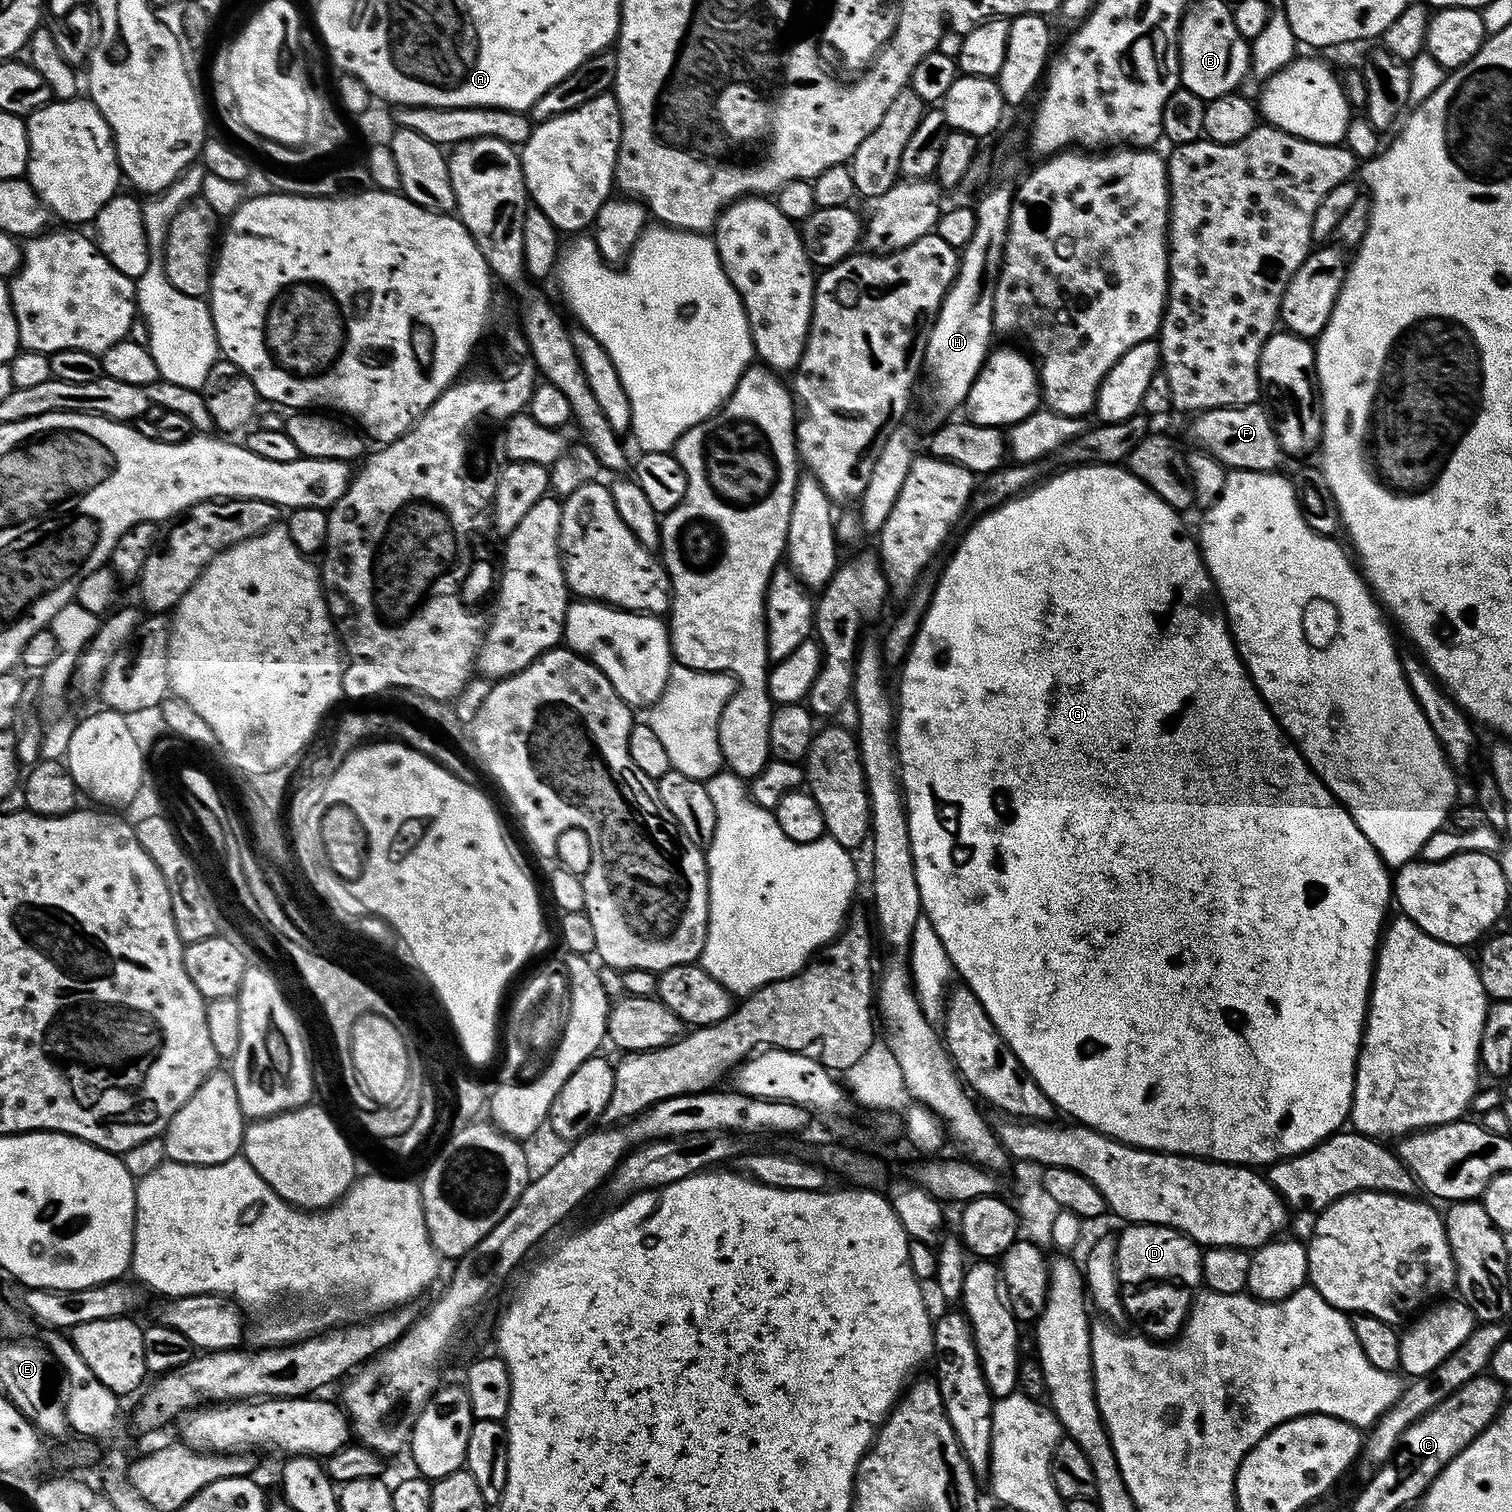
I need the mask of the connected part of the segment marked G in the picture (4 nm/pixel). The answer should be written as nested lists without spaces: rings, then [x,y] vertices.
[[[1082,464],[1082,465],[1079,465],[1079,466],[1068,466],[1068,467],[1065,467],[1065,468],[1064,468],[1064,469],[1063,469],[1063,470],[1060,470],[1060,473],[1058,473],[1058,474],[1057,474],[1057,476],[1052,476],[1052,477],[1051,477],[1051,476],[1052,476],[1052,475],[1049,475],[1049,476],[1048,476],[1048,477],[1047,477],[1047,479],[1045,479],[1045,480],[1044,480],[1044,481],[1043,481],[1043,482],[1041,482],[1041,483],[1039,483],[1039,484],[1037,484],[1037,485],[1036,485],[1036,487],[1034,487],[1034,488],[1029,488],[1029,489],[1028,489],[1028,491],[1027,491],[1027,492],[1025,492],[1025,493],[1024,493],[1024,495],[1022,495],[1022,496],[1016,496],[1016,497],[1014,497],[1014,499],[1012,499],[1012,500],[1007,500],[1007,502],[1006,502],[1006,503],[1005,503],[1005,504],[1001,504],[1001,505],[1000,505],[1000,507],[998,507],[998,508],[993,508],[993,509],[992,509],[992,511],[991,511],[991,512],[986,512],[986,513],[983,513],[983,515],[981,515],[981,516],[980,516],[980,517],[979,517],[979,519],[977,519],[977,520],[980,520],[980,521],[978,521],[978,522],[977,522],[977,524],[976,524],[976,525],[974,525],[974,526],[973,526],[973,528],[972,528],[972,529],[970,529],[970,530],[969,530],[969,532],[968,532],[968,533],[966,533],[966,534],[965,534],[965,536],[964,536],[964,541],[962,541],[962,542],[961,542],[961,544],[960,544],[960,546],[959,546],[959,547],[958,547],[958,548],[957,548],[957,550],[956,550],[956,553],[954,553],[954,554],[953,554],[953,556],[952,556],[952,557],[950,557],[950,558],[949,558],[949,560],[948,560],[948,565],[946,565],[946,566],[945,566],[945,568],[944,568],[944,573],[942,573],[942,574],[941,574],[941,576],[940,576],[940,581],[939,581],[939,580],[938,580],[938,579],[937,579],[937,580],[936,580],[936,581],[935,581],[935,584],[934,584],[934,591],[933,591],[933,594],[932,594],[932,601],[930,601],[930,602],[929,602],[929,604],[928,604],[928,609],[926,609],[926,611],[924,611],[924,616],[923,616],[923,617],[922,617],[922,618],[921,618],[921,619],[920,619],[920,628],[919,628],[919,629],[918,629],[918,631],[917,631],[917,632],[916,632],[916,637],[915,637],[915,638],[913,638],[913,640],[912,640],[912,646],[911,646],[911,648],[909,648],[909,649],[908,649],[908,654],[907,654],[907,656],[905,656],[905,657],[904,657],[904,659],[903,659],[903,661],[902,661],[902,667],[904,667],[904,673],[902,673],[902,674],[901,674],[901,676],[900,676],[900,696],[899,696],[899,692],[898,692],[898,719],[897,719],[897,720],[896,720],[896,721],[895,721],[895,724],[894,724],[894,743],[895,743],[895,746],[896,746],[896,750],[897,750],[897,753],[898,753],[898,775],[899,775],[899,777],[900,777],[900,779],[901,779],[901,781],[902,781],[902,791],[903,791],[903,793],[904,793],[904,798],[905,798],[905,801],[906,801],[906,811],[907,811],[907,814],[908,814],[908,829],[909,829],[909,830],[910,830],[910,842],[911,842],[911,843],[912,843],[912,857],[913,857],[913,858],[914,858],[914,874],[915,874],[915,875],[916,875],[916,877],[917,877],[917,878],[918,878],[918,894],[919,894],[919,895],[920,895],[920,906],[921,906],[921,909],[922,909],[922,912],[923,912],[923,915],[924,915],[924,916],[925,916],[925,917],[926,917],[926,919],[928,919],[928,921],[930,921],[930,923],[931,923],[931,924],[932,924],[932,925],[933,925],[933,926],[934,926],[934,930],[935,930],[935,931],[936,931],[936,933],[937,933],[937,934],[938,934],[938,938],[939,938],[939,939],[940,939],[940,941],[941,941],[941,942],[942,942],[942,946],[943,946],[943,947],[944,947],[944,949],[945,949],[945,950],[946,950],[946,954],[947,954],[947,955],[948,955],[948,957],[949,957],[949,958],[950,958],[950,962],[951,962],[951,963],[952,963],[952,967],[953,967],[953,969],[955,969],[955,971],[956,971],[956,972],[957,972],[957,973],[958,973],[958,976],[961,976],[961,978],[962,978],[962,979],[964,979],[964,980],[961,980],[961,981],[963,981],[963,983],[964,983],[964,984],[965,984],[965,985],[966,985],[966,986],[967,986],[967,987],[968,987],[968,988],[969,988],[969,989],[970,989],[970,990],[971,990],[971,992],[972,992],[972,993],[974,993],[974,995],[976,995],[976,997],[977,997],[977,998],[978,998],[978,1002],[982,1002],[982,1006],[983,1006],[983,1007],[984,1007],[984,1009],[985,1009],[985,1010],[986,1010],[986,1014],[990,1014],[990,1018],[991,1018],[991,1019],[992,1019],[992,1021],[993,1021],[993,1022],[994,1022],[994,1026],[995,1026],[995,1027],[996,1027],[996,1029],[997,1029],[997,1030],[999,1030],[999,1032],[1000,1032],[1000,1036],[1001,1036],[1001,1037],[1002,1037],[1002,1039],[1004,1039],[1004,1040],[1005,1040],[1005,1041],[1006,1041],[1006,1042],[1007,1042],[1007,1044],[1008,1044],[1008,1049],[1010,1049],[1010,1050],[1011,1050],[1011,1051],[1012,1051],[1012,1052],[1013,1052],[1013,1054],[1014,1054],[1014,1055],[1015,1055],[1015,1056],[1016,1056],[1016,1057],[1017,1057],[1017,1058],[1019,1058],[1019,1060],[1020,1060],[1020,1067],[1021,1067],[1021,1069],[1023,1069],[1023,1071],[1024,1071],[1024,1072],[1025,1072],[1025,1073],[1027,1073],[1027,1075],[1029,1075],[1029,1076],[1032,1076],[1032,1077],[1033,1077],[1033,1078],[1034,1078],[1034,1082],[1038,1082],[1038,1086],[1039,1086],[1039,1087],[1040,1087],[1040,1089],[1042,1089],[1042,1091],[1044,1091],[1044,1092],[1045,1092],[1045,1094],[1047,1094],[1047,1095],[1048,1095],[1048,1096],[1049,1096],[1049,1097],[1050,1097],[1050,1099],[1052,1099],[1052,1102],[1053,1102],[1053,1104],[1055,1104],[1055,1105],[1056,1105],[1056,1107],[1057,1107],[1057,1109],[1059,1109],[1059,1111],[1060,1111],[1060,1112],[1061,1112],[1061,1113],[1063,1113],[1063,1112],[1065,1112],[1065,1114],[1066,1114],[1066,1115],[1068,1115],[1068,1116],[1073,1116],[1073,1118],[1074,1118],[1074,1119],[1076,1119],[1076,1120],[1073,1120],[1073,1121],[1075,1121],[1075,1123],[1076,1123],[1076,1124],[1077,1124],[1077,1125],[1080,1125],[1080,1126],[1083,1126],[1083,1127],[1086,1127],[1086,1128],[1092,1128],[1092,1129],[1093,1129],[1093,1130],[1095,1130],[1095,1132],[1101,1132],[1101,1133],[1102,1133],[1102,1135],[1104,1135],[1104,1136],[1109,1136],[1109,1138],[1110,1138],[1110,1139],[1111,1139],[1111,1140],[1115,1140],[1115,1141],[1117,1141],[1117,1142],[1119,1142],[1119,1143],[1120,1143],[1120,1144],[1121,1144],[1121,1145],[1124,1145],[1124,1146],[1131,1146],[1131,1147],[1133,1147],[1133,1148],[1139,1148],[1139,1149],[1141,1149],[1141,1150],[1147,1150],[1147,1151],[1149,1151],[1149,1152],[1166,1152],[1166,1153],[1169,1153],[1169,1154],[1175,1154],[1175,1155],[1177,1155],[1177,1156],[1182,1156],[1182,1157],[1185,1157],[1185,1158],[1199,1158],[1199,1159],[1201,1159],[1201,1160],[1203,1160],[1203,1161],[1205,1161],[1205,1162],[1215,1162],[1215,1163],[1216,1163],[1216,1164],[1226,1164],[1226,1165],[1229,1165],[1229,1166],[1260,1166],[1260,1165],[1256,1165],[1256,1164],[1264,1164],[1264,1165],[1263,1165],[1263,1166],[1271,1166],[1271,1165],[1273,1165],[1273,1164],[1275,1164],[1275,1163],[1276,1163],[1276,1161],[1278,1161],[1278,1160],[1286,1160],[1286,1159],[1288,1159],[1288,1157],[1289,1157],[1289,1156],[1296,1156],[1296,1155],[1297,1155],[1297,1154],[1299,1154],[1299,1152],[1305,1152],[1305,1151],[1306,1151],[1306,1150],[1310,1150],[1310,1149],[1311,1149],[1311,1148],[1313,1148],[1313,1146],[1314,1146],[1314,1145],[1315,1145],[1315,1144],[1320,1144],[1320,1143],[1321,1143],[1321,1142],[1323,1142],[1323,1140],[1325,1140],[1325,1138],[1326,1138],[1326,1137],[1327,1137],[1327,1136],[1330,1136],[1330,1135],[1332,1135],[1332,1133],[1333,1133],[1333,1132],[1338,1132],[1338,1131],[1341,1131],[1341,1129],[1343,1129],[1343,1128],[1344,1128],[1344,1127],[1345,1127],[1345,1124],[1346,1124],[1346,1121],[1347,1121],[1347,1120],[1348,1120],[1348,1119],[1349,1119],[1349,1116],[1350,1116],[1350,1113],[1351,1113],[1351,1111],[1352,1111],[1352,1095],[1353,1095],[1353,1094],[1354,1094],[1354,1086],[1355,1086],[1355,1085],[1356,1085],[1356,1059],[1358,1059],[1358,1058],[1359,1058],[1359,1057],[1360,1057],[1360,1046],[1361,1046],[1361,1043],[1362,1043],[1362,1041],[1363,1041],[1363,1038],[1364,1038],[1364,1022],[1365,1022],[1365,1019],[1366,1019],[1366,1017],[1367,1017],[1367,1015],[1368,1015],[1368,997],[1369,997],[1369,995],[1370,995],[1370,993],[1371,993],[1371,991],[1372,991],[1372,974],[1373,974],[1373,971],[1374,971],[1374,965],[1375,965],[1375,962],[1376,962],[1376,953],[1377,953],[1377,951],[1378,951],[1378,945],[1379,945],[1379,943],[1380,943],[1380,941],[1381,941],[1381,939],[1382,939],[1382,933],[1383,933],[1383,931],[1384,931],[1384,929],[1385,929],[1385,927],[1386,927],[1386,917],[1387,917],[1387,916],[1388,916],[1388,915],[1389,915],[1389,913],[1388,913],[1388,914],[1387,914],[1387,912],[1388,912],[1388,903],[1389,903],[1389,904],[1390,904],[1390,905],[1391,905],[1391,904],[1392,904],[1392,903],[1393,903],[1393,900],[1394,900],[1394,880],[1393,880],[1393,877],[1392,877],[1392,876],[1391,876],[1391,875],[1390,875],[1390,869],[1389,869],[1389,867],[1388,867],[1388,865],[1387,865],[1387,864],[1385,864],[1385,863],[1384,863],[1384,859],[1383,859],[1383,858],[1381,858],[1381,856],[1380,856],[1380,852],[1379,852],[1379,851],[1378,851],[1378,850],[1374,850],[1374,846],[1370,846],[1370,838],[1366,838],[1366,834],[1362,834],[1362,830],[1358,830],[1358,826],[1357,826],[1357,825],[1356,825],[1356,823],[1355,823],[1355,822],[1354,822],[1354,818],[1350,818],[1350,814],[1349,814],[1349,813],[1348,813],[1348,811],[1346,811],[1346,809],[1344,809],[1344,807],[1342,807],[1342,806],[1341,806],[1341,805],[1340,805],[1340,803],[1338,803],[1338,801],[1337,801],[1337,800],[1336,800],[1336,799],[1335,799],[1335,798],[1334,798],[1334,794],[1333,794],[1333,793],[1332,793],[1332,791],[1331,791],[1331,790],[1329,790],[1329,788],[1328,788],[1328,787],[1326,787],[1326,785],[1324,785],[1324,783],[1323,783],[1323,782],[1322,782],[1322,781],[1320,781],[1320,780],[1319,780],[1319,778],[1317,778],[1317,777],[1316,777],[1316,774],[1315,774],[1315,772],[1313,772],[1313,771],[1312,771],[1312,766],[1311,766],[1311,764],[1309,764],[1309,763],[1308,763],[1308,761],[1307,761],[1307,760],[1305,760],[1305,759],[1304,759],[1304,753],[1303,753],[1303,752],[1301,752],[1301,751],[1300,751],[1300,749],[1299,749],[1299,748],[1297,748],[1297,747],[1296,747],[1296,745],[1295,745],[1295,744],[1293,744],[1293,743],[1292,743],[1292,741],[1291,741],[1291,740],[1289,740],[1289,739],[1288,739],[1288,737],[1287,737],[1287,735],[1286,735],[1286,733],[1285,733],[1285,731],[1284,731],[1284,729],[1283,729],[1283,728],[1281,728],[1281,726],[1280,726],[1280,724],[1279,724],[1279,722],[1277,722],[1277,720],[1276,720],[1276,715],[1274,715],[1274,713],[1273,713],[1273,712],[1271,712],[1271,711],[1270,711],[1270,709],[1269,709],[1269,708],[1268,708],[1268,704],[1267,704],[1267,703],[1266,703],[1266,701],[1265,701],[1265,700],[1263,700],[1263,698],[1262,698],[1262,697],[1261,697],[1261,696],[1260,696],[1260,692],[1259,692],[1259,691],[1258,691],[1258,690],[1257,690],[1257,688],[1256,688],[1256,683],[1255,683],[1255,682],[1253,682],[1253,680],[1252,680],[1252,677],[1251,677],[1251,676],[1249,676],[1249,674],[1248,674],[1248,668],[1247,668],[1247,666],[1246,666],[1246,665],[1244,665],[1244,659],[1242,659],[1242,657],[1240,657],[1240,652],[1239,652],[1239,651],[1238,651],[1238,649],[1236,649],[1236,642],[1235,642],[1235,639],[1234,639],[1234,637],[1233,637],[1233,635],[1232,635],[1232,633],[1231,633],[1231,631],[1230,631],[1230,625],[1229,625],[1229,622],[1228,622],[1228,617],[1227,617],[1227,615],[1226,615],[1226,612],[1225,612],[1225,609],[1224,609],[1224,608],[1223,608],[1223,607],[1222,607],[1222,604],[1221,604],[1221,601],[1220,601],[1220,600],[1219,600],[1219,599],[1218,599],[1218,589],[1217,589],[1217,587],[1216,587],[1216,585],[1215,585],[1215,584],[1213,584],[1213,583],[1212,583],[1212,576],[1211,576],[1211,574],[1209,574],[1209,572],[1208,572],[1208,567],[1206,567],[1206,566],[1205,566],[1205,565],[1204,565],[1204,558],[1203,558],[1203,555],[1202,555],[1202,553],[1201,553],[1201,551],[1200,551],[1200,549],[1199,549],[1199,547],[1198,547],[1198,544],[1197,544],[1197,541],[1196,541],[1196,540],[1195,540],[1195,539],[1194,539],[1194,536],[1193,536],[1193,533],[1192,533],[1192,536],[1191,536],[1191,534],[1190,534],[1190,533],[1188,533],[1188,532],[1187,532],[1187,530],[1186,530],[1186,529],[1184,529],[1184,524],[1183,524],[1183,522],[1182,522],[1182,521],[1180,521],[1180,516],[1181,516],[1181,513],[1180,513],[1180,512],[1179,512],[1179,511],[1177,511],[1177,509],[1175,509],[1175,508],[1171,508],[1171,506],[1170,506],[1170,505],[1168,505],[1168,504],[1167,504],[1167,503],[1166,503],[1166,502],[1162,502],[1162,498],[1158,498],[1158,494],[1154,494],[1154,490],[1150,490],[1150,489],[1149,489],[1149,488],[1148,488],[1148,487],[1147,487],[1147,486],[1146,486],[1146,485],[1144,485],[1144,483],[1143,483],[1143,482],[1142,482],[1142,481],[1141,481],[1141,480],[1139,480],[1139,479],[1138,479],[1138,477],[1136,477],[1136,475],[1135,475],[1135,474],[1134,474],[1134,473],[1133,473],[1133,472],[1130,472],[1130,471],[1128,471],[1128,469],[1127,469],[1127,467],[1124,467],[1124,466],[1121,466],[1121,465],[1120,465],[1120,464]]]

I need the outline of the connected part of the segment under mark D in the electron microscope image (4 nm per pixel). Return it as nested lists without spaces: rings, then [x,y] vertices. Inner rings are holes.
[[[1129,1223],[1116,1236],[1116,1272],[1128,1286],[1162,1280],[1196,1286],[1204,1279],[1202,1248],[1192,1237],[1185,1236],[1176,1228],[1167,1228],[1161,1224]]]

